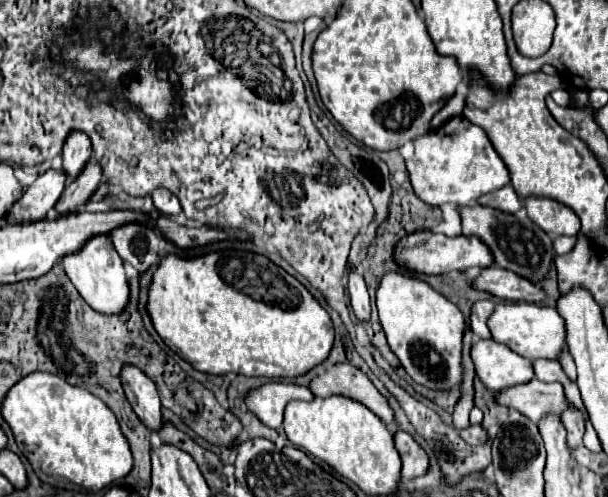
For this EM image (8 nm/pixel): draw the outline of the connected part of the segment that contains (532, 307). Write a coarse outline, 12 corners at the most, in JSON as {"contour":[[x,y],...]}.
{"contour":[[499,302],[495,342],[537,360],[559,358],[565,324],[557,310]]}

